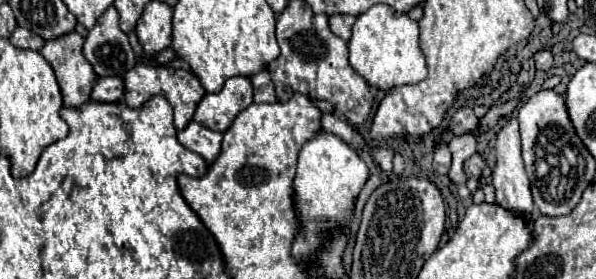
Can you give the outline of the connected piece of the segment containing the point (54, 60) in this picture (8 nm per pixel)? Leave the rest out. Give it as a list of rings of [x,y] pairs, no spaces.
[[[73,31],[47,41],[39,53],[53,67],[67,107],[79,109],[91,101],[97,75],[91,69],[91,63],[83,57],[83,37],[79,33]]]

